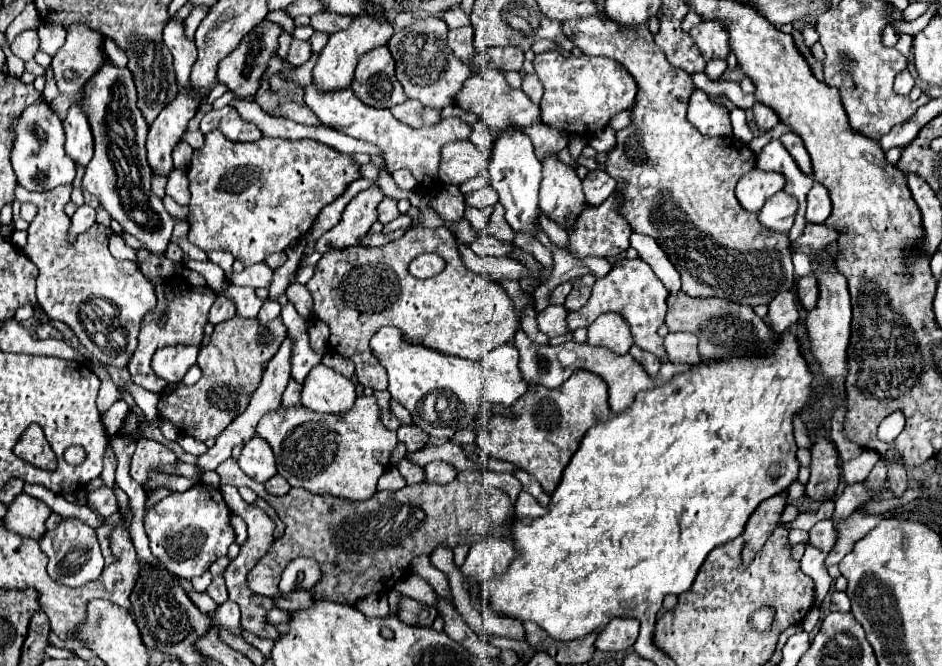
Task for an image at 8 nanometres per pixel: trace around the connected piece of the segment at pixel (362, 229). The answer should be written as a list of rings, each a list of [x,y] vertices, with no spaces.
[[[376,185],[368,187],[366,191],[360,191],[344,209],[342,221],[316,241],[314,251],[326,253],[328,249],[342,249],[348,245],[356,245],[356,239],[366,235],[372,223],[376,221],[376,207],[382,199],[384,195]]]

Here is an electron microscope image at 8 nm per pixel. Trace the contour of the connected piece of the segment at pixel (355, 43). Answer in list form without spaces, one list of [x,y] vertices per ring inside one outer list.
[[[360,15],[356,17],[348,29],[338,31],[334,35],[330,35],[326,47],[320,53],[320,59],[314,67],[312,73],[312,83],[318,87],[318,91],[340,91],[340,89],[348,89],[350,83],[354,81],[354,69],[358,65],[360,55],[364,55],[366,51],[378,47],[378,45],[386,45],[388,39],[392,37],[394,27],[390,21],[376,21],[370,19],[370,15]]]

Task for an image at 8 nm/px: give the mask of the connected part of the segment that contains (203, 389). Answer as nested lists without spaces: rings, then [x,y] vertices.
[[[234,317],[214,327],[210,343],[202,347],[198,355],[198,365],[202,369],[200,381],[190,387],[178,387],[172,395],[160,399],[160,415],[174,421],[184,433],[200,441],[218,437],[228,427],[228,423],[246,409],[250,395],[262,379],[266,363],[274,357],[274,353],[286,339],[286,327],[280,317],[266,327],[264,335],[262,331],[264,329],[256,319],[242,317]]]

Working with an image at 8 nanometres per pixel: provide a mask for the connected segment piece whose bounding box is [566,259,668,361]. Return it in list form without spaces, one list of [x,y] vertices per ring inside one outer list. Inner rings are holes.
[[[624,259],[618,265],[614,265],[614,269],[606,277],[594,283],[586,307],[578,311],[570,311],[566,317],[566,323],[570,331],[576,331],[578,327],[588,327],[602,313],[608,313],[608,311],[618,313],[628,321],[634,343],[640,349],[654,353],[660,361],[668,361],[664,339],[658,335],[658,327],[664,323],[666,309],[668,309],[666,299],[668,299],[668,289],[642,259]]]

